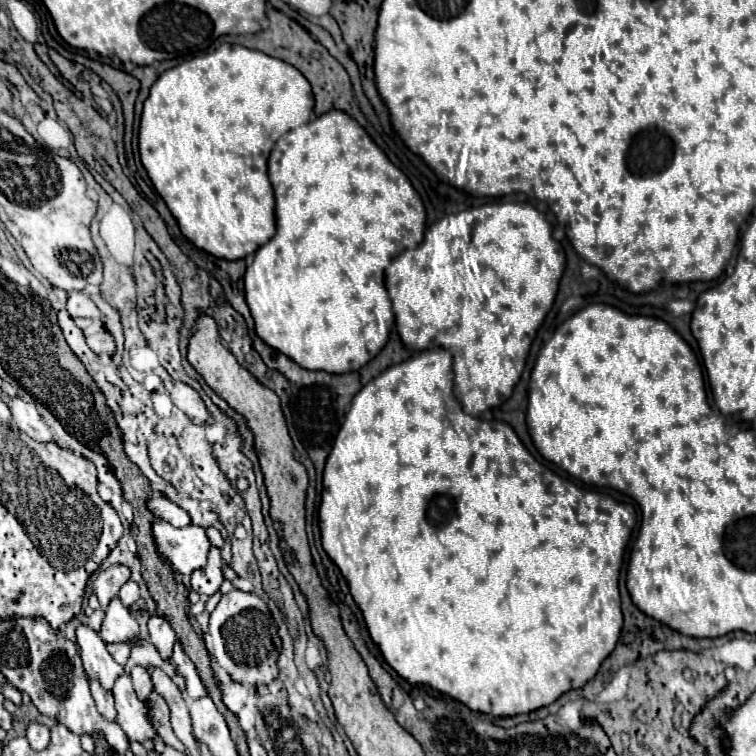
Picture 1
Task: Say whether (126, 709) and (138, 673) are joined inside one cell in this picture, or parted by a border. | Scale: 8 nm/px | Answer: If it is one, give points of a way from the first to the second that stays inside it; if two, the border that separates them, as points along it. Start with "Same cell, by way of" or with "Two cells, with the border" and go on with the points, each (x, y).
Two cells, with the border (130, 674), (136, 695), (139, 697), (139, 700), (148, 703)

